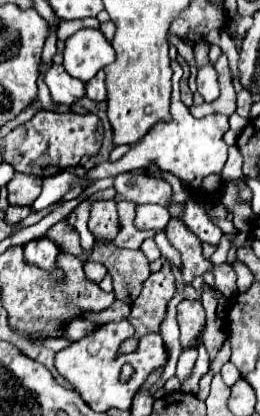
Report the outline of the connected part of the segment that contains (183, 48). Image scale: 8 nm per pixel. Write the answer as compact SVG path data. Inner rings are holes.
M168 33L168 41L171 45L177 48L178 54L182 56L190 66L190 78L188 79L189 88L192 91L196 91L197 84L196 84L196 76L197 76L197 69L196 69L196 61L194 56L193 47L188 45L188 43L178 39L179 37Z

